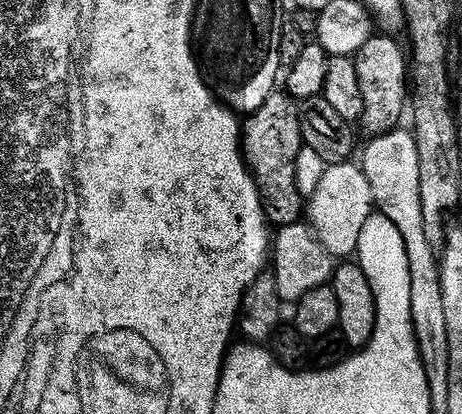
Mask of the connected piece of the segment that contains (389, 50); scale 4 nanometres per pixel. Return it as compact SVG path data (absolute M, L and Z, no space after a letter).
M371 35L364 47L360 47L353 55L356 78L363 100L363 111L360 125L367 129L367 134L384 133L387 129L399 124L398 116L402 108L408 105L408 57L393 41L390 35Z

